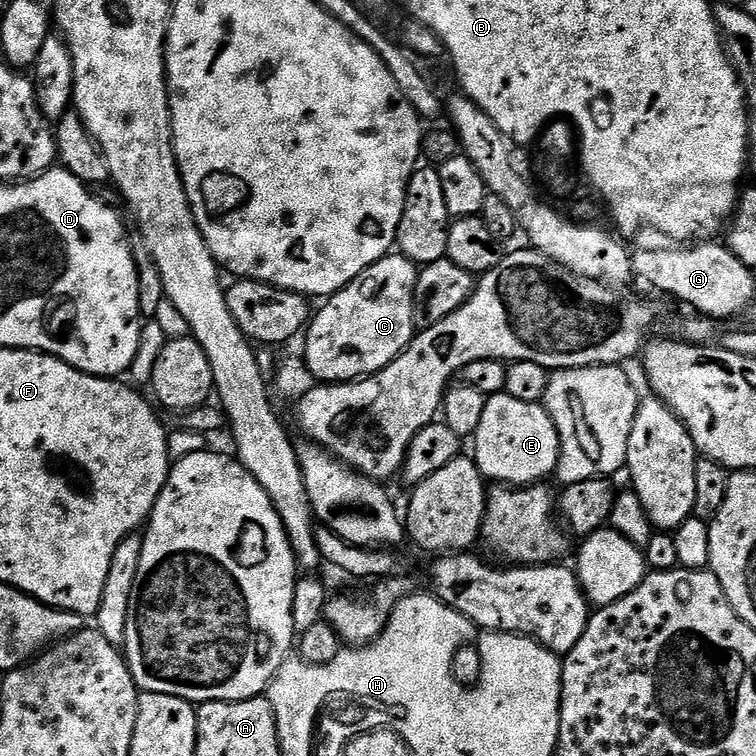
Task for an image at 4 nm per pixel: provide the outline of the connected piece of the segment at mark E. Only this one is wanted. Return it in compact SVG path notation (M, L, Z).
M505 392L488 397L472 443L472 457L485 479L511 487L528 487L549 479L560 460L557 427L547 409L541 403L521 402Z

